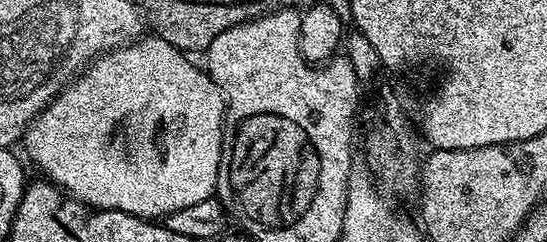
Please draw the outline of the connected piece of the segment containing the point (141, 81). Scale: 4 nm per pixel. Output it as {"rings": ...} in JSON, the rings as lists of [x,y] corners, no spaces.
{"rings":[[[150,34],[139,38],[112,52],[106,52],[93,61],[81,74],[74,77],[53,100],[47,104],[44,111],[30,123],[24,137],[26,152],[30,160],[39,168],[41,175],[51,184],[67,192],[82,204],[90,208],[116,210],[124,214],[140,216],[151,222],[164,218],[176,210],[184,210],[188,206],[196,206],[196,202],[204,202],[215,195],[218,186],[218,170],[223,167],[222,146],[224,143],[224,121],[226,119],[226,101],[222,99],[222,92],[216,86],[210,73],[193,64],[191,57],[176,46],[159,40]]]}

